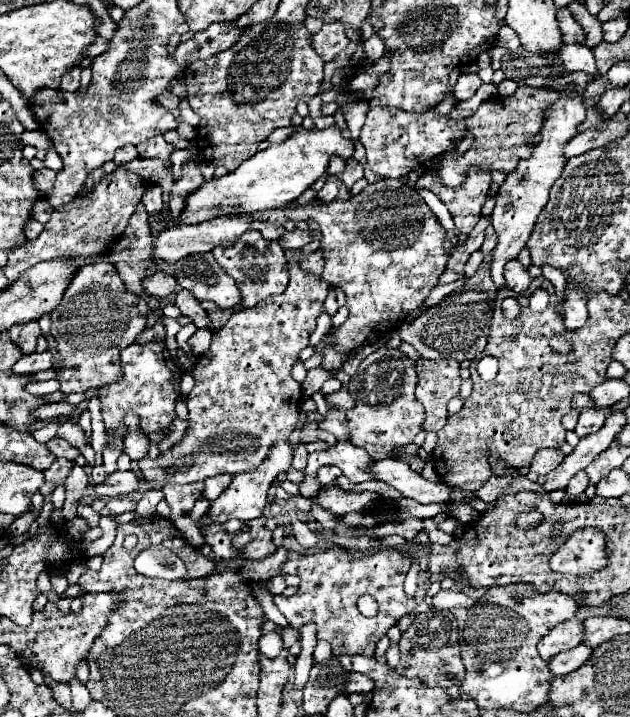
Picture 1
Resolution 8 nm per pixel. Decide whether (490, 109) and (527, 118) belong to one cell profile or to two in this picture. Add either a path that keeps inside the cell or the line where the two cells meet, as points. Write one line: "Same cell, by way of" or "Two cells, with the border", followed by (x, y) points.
Same cell, by way of (509, 118)

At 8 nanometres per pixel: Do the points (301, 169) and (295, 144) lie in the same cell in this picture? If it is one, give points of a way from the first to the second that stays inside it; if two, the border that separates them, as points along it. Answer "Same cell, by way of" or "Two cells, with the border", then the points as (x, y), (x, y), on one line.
Same cell, by way of (297, 157)

